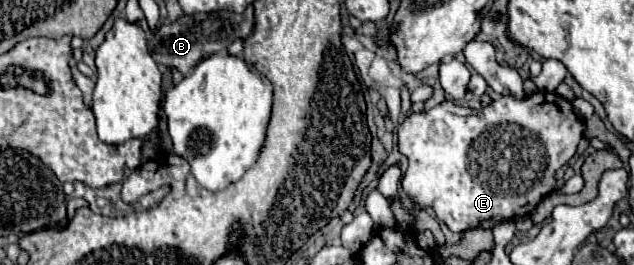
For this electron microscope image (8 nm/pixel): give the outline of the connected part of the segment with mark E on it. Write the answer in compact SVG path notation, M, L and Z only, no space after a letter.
M535 91L521 99L501 97L479 113L469 113L455 101L443 101L437 107L421 113L411 113L397 129L397 147L409 159L407 173L401 181L403 189L413 195L417 205L431 205L437 219L453 233L485 227L493 229L503 221L529 217L539 201L559 189L555 171L569 163L581 141L585 123L575 107L557 93Z

